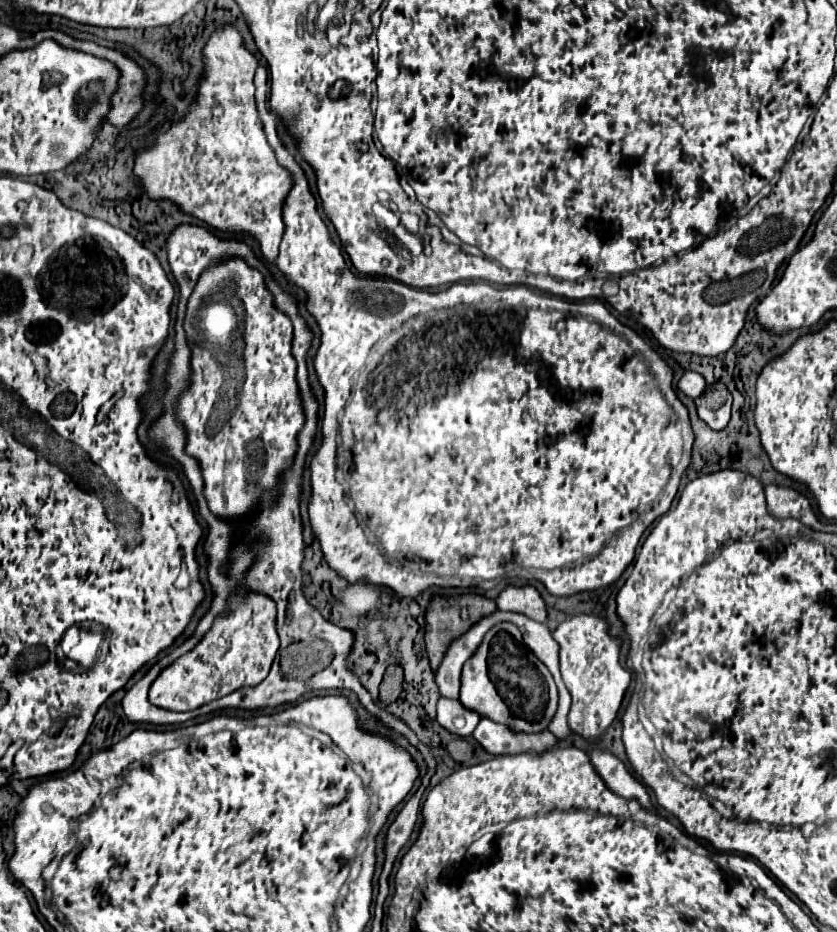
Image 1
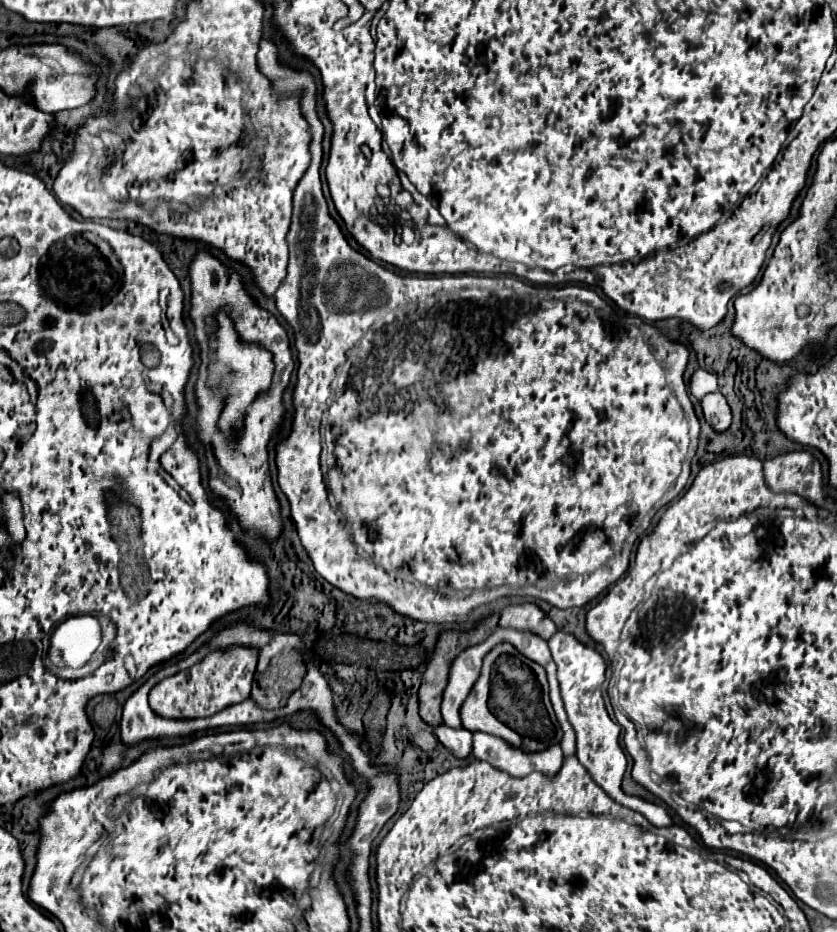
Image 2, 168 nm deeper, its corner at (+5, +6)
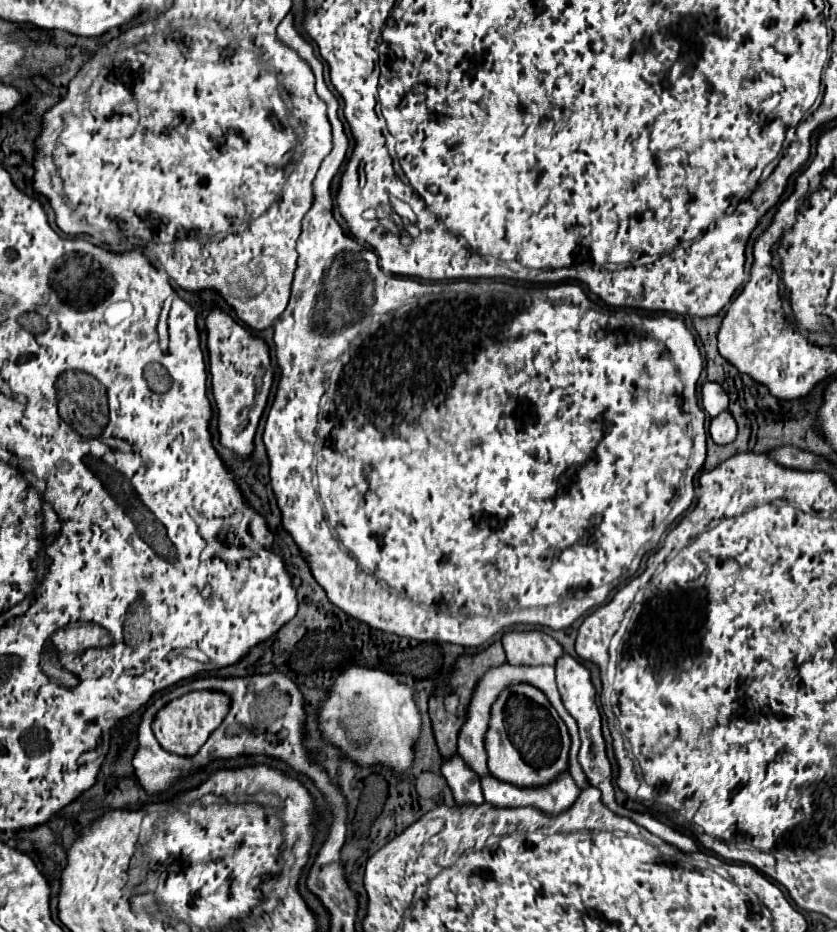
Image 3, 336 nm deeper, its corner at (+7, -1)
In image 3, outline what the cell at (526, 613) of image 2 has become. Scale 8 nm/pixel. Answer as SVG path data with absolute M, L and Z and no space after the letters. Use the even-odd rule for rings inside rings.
M508 632L502 638L502 646L514 666L556 666L556 660L564 654L562 646L544 632Z

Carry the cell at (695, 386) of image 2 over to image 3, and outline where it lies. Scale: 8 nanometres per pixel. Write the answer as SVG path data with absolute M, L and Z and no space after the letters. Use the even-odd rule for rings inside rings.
M706 382L702 388L702 404L704 404L704 410L710 414L710 418L714 418L720 412L728 410L728 396L720 384Z

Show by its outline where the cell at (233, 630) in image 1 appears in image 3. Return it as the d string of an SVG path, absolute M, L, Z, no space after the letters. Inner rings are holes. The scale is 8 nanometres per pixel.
M190 692L184 694L180 700L174 700L166 708L162 708L152 728L166 752L178 756L196 756L198 748L202 748L202 744L208 740L210 732L214 732L228 714L228 706L230 700L222 692Z

